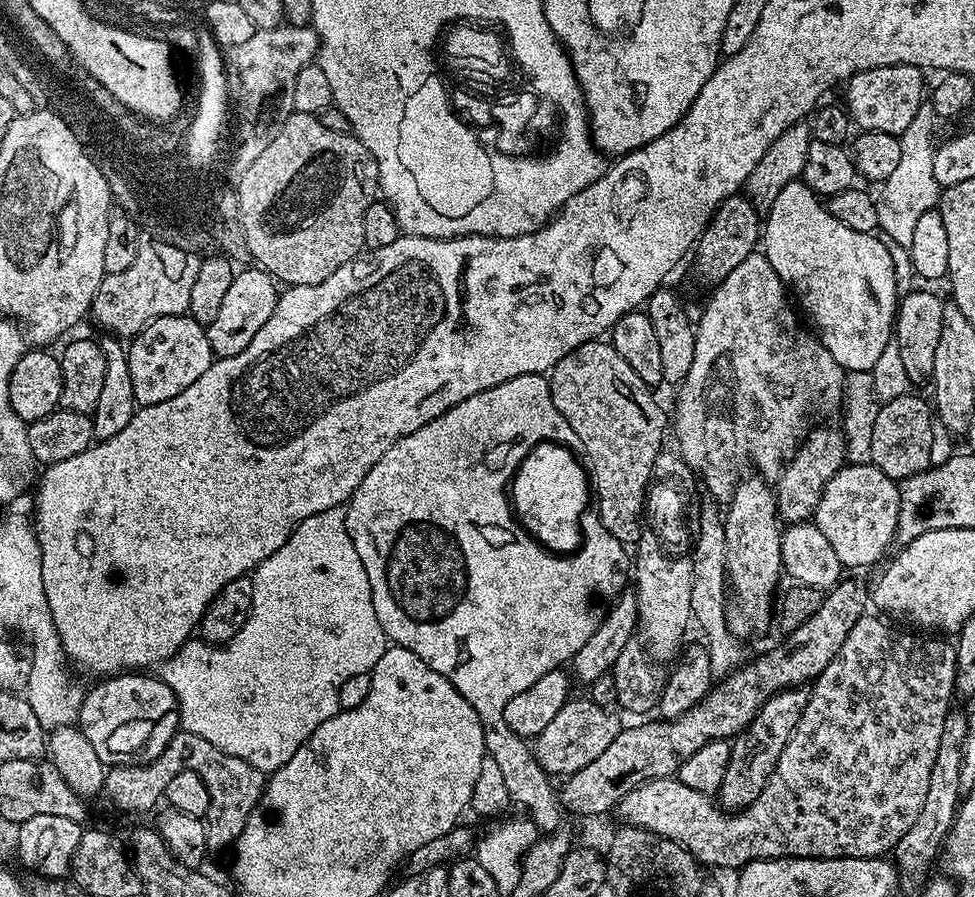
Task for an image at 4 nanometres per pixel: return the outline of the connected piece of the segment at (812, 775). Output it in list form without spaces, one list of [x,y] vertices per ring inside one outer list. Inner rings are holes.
[[[865,614],[861,620],[854,622],[850,634],[846,634],[846,642],[842,642],[842,650],[838,650],[838,654],[834,658],[834,662],[830,662],[830,666],[826,666],[826,670],[822,670],[822,674],[816,677],[810,688],[810,695],[806,702],[806,710],[802,710],[802,718],[798,718],[798,726],[794,726],[794,734],[790,738],[790,742],[786,742],[786,750],[782,750],[782,758],[778,758],[778,766],[774,766],[774,774],[770,774],[770,778],[766,782],[766,790],[762,790],[762,794],[758,794],[758,798],[754,798],[754,802],[749,805],[748,808],[725,810],[720,807],[719,803],[717,803],[709,793],[690,790],[690,786],[686,786],[679,780],[679,778],[663,776],[657,780],[648,780],[645,784],[639,784],[637,788],[630,790],[622,799],[620,799],[618,813],[620,812],[621,818],[624,819],[621,821],[623,821],[625,825],[634,828],[645,828],[646,830],[650,830],[662,838],[676,840],[680,844],[684,845],[686,851],[689,852],[697,862],[704,866],[709,864],[712,868],[733,868],[733,870],[739,870],[746,867],[751,860],[780,860],[783,856],[793,856],[794,858],[814,858],[815,860],[833,860],[839,856],[849,856],[850,858],[866,858],[867,856],[874,856],[880,858],[885,854],[891,853],[893,849],[895,849],[897,842],[900,841],[904,834],[906,834],[906,830],[910,830],[910,826],[914,826],[914,822],[917,821],[918,813],[922,811],[922,802],[926,798],[926,789],[930,786],[930,770],[934,770],[934,758],[938,755],[938,741],[942,738],[942,722],[946,722],[946,714],[953,707],[952,700],[954,701],[954,693],[956,690],[956,649],[951,643],[949,643],[949,641],[947,644],[947,642],[944,641],[944,638],[933,638],[931,635],[917,634],[912,630],[904,630],[908,632],[899,632],[898,629],[891,628],[891,626],[896,626],[889,623],[887,619],[881,618],[879,615],[876,616]]]

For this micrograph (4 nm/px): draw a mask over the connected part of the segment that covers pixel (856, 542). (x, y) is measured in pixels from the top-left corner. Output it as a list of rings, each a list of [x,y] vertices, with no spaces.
[[[873,463],[846,464],[823,488],[812,522],[829,540],[841,567],[860,568],[876,563],[893,543],[899,509],[897,481],[882,473]]]

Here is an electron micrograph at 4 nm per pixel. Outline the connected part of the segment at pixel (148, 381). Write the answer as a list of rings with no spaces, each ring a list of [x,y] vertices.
[[[187,314],[158,317],[131,337],[127,349],[130,383],[134,385],[134,398],[140,406],[178,398],[186,386],[198,382],[198,378],[210,370],[214,359],[205,325]]]

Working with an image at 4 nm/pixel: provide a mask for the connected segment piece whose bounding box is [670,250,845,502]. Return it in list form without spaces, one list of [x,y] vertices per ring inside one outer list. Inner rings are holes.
[[[757,250],[742,258],[711,292],[704,313],[694,324],[694,363],[690,366],[690,374],[686,374],[683,384],[679,385],[676,417],[673,420],[671,417],[670,428],[676,431],[675,447],[679,448],[690,470],[696,473],[699,483],[708,487],[713,496],[709,497],[716,502],[727,502],[747,464],[753,464],[756,467],[753,469],[769,482],[779,477],[808,435],[812,415],[821,412],[828,416],[841,407],[845,370],[834,362],[824,343],[796,321],[797,309],[790,293],[763,251]]]

